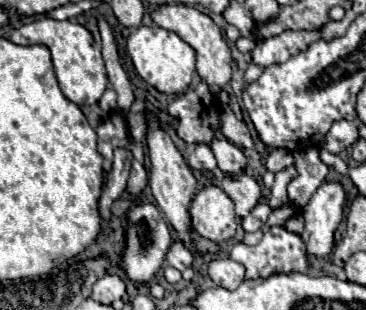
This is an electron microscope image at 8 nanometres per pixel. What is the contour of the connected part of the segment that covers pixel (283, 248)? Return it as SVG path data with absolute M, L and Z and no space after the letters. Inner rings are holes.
M272 226L264 234L264 238L260 240L260 244L256 244L256 246L246 246L242 242L234 244L234 248L232 248L232 260L240 262L246 268L246 278L248 280L268 278L268 276L272 276L276 272L302 272L302 274L306 274L312 268L310 254L304 248L302 238L298 234L288 232L282 226Z

